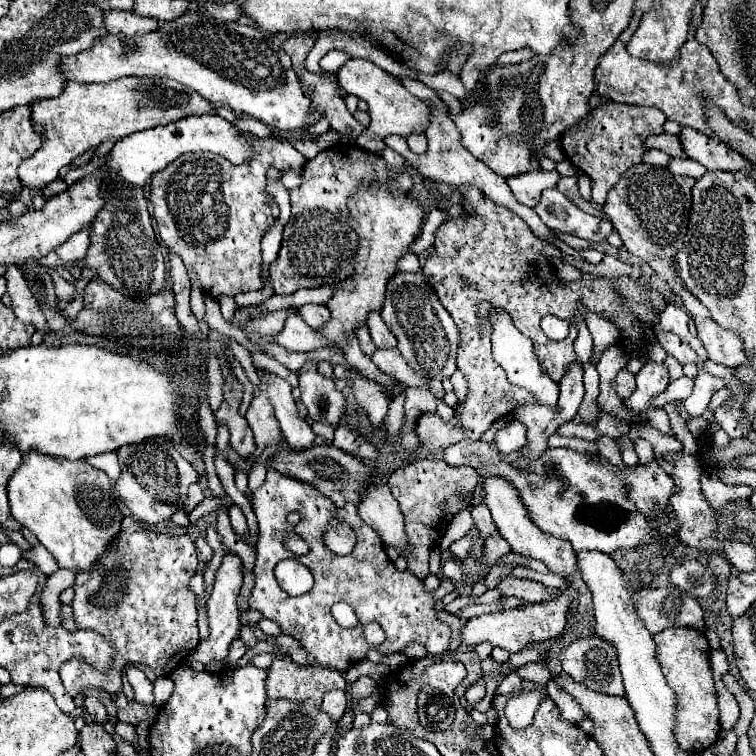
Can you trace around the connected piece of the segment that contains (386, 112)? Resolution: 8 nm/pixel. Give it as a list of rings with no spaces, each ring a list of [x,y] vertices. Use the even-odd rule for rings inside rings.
[[[349,59],[337,71],[337,79],[339,79],[339,85],[345,89],[345,93],[357,95],[359,99],[365,99],[369,105],[371,123],[367,127],[367,133],[363,133],[363,137],[359,137],[359,141],[357,141],[359,147],[363,147],[367,151],[373,151],[373,139],[383,139],[391,133],[397,133],[401,137],[409,137],[413,133],[421,135],[431,125],[433,105],[411,95],[397,77],[389,75],[387,71],[379,69],[377,65],[371,65],[369,61],[351,61]]]

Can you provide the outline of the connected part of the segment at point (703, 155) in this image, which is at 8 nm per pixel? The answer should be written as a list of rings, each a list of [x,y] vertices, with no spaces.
[[[683,127],[683,133],[679,137],[683,141],[687,157],[699,161],[709,171],[745,171],[753,175],[753,163],[735,149],[729,149],[729,145],[719,143],[691,127]]]

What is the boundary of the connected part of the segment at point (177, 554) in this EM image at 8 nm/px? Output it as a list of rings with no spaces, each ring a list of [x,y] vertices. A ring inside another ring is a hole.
[[[125,517],[121,523],[119,535],[107,545],[107,551],[95,561],[89,571],[79,571],[75,579],[75,599],[73,599],[73,613],[75,623],[79,629],[93,629],[99,635],[111,639],[115,645],[115,661],[111,663],[111,671],[89,671],[89,665],[81,665],[75,669],[85,671],[71,671],[71,663],[67,661],[61,667],[61,681],[71,697],[83,695],[89,687],[103,689],[109,695],[117,695],[121,691],[121,675],[123,669],[129,665],[147,665],[155,671],[157,677],[173,673],[177,667],[183,665],[183,659],[191,655],[195,645],[199,643],[199,629],[197,629],[197,609],[195,609],[195,595],[189,591],[189,579],[197,571],[197,549],[193,541],[183,537],[169,537],[155,533],[133,517]]]

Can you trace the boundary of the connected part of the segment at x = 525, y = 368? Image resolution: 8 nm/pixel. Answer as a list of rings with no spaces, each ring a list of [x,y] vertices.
[[[499,309],[499,311],[495,311],[495,317],[491,317],[491,319],[493,319],[493,335],[491,335],[491,341],[493,341],[493,357],[505,369],[507,379],[513,385],[519,385],[519,387],[529,389],[537,397],[539,403],[543,403],[543,405],[555,405],[559,387],[539,367],[539,361],[537,361],[537,357],[533,353],[531,339],[527,339],[519,329],[515,329],[515,325],[511,325],[511,317],[509,317],[507,311],[501,311]]]

